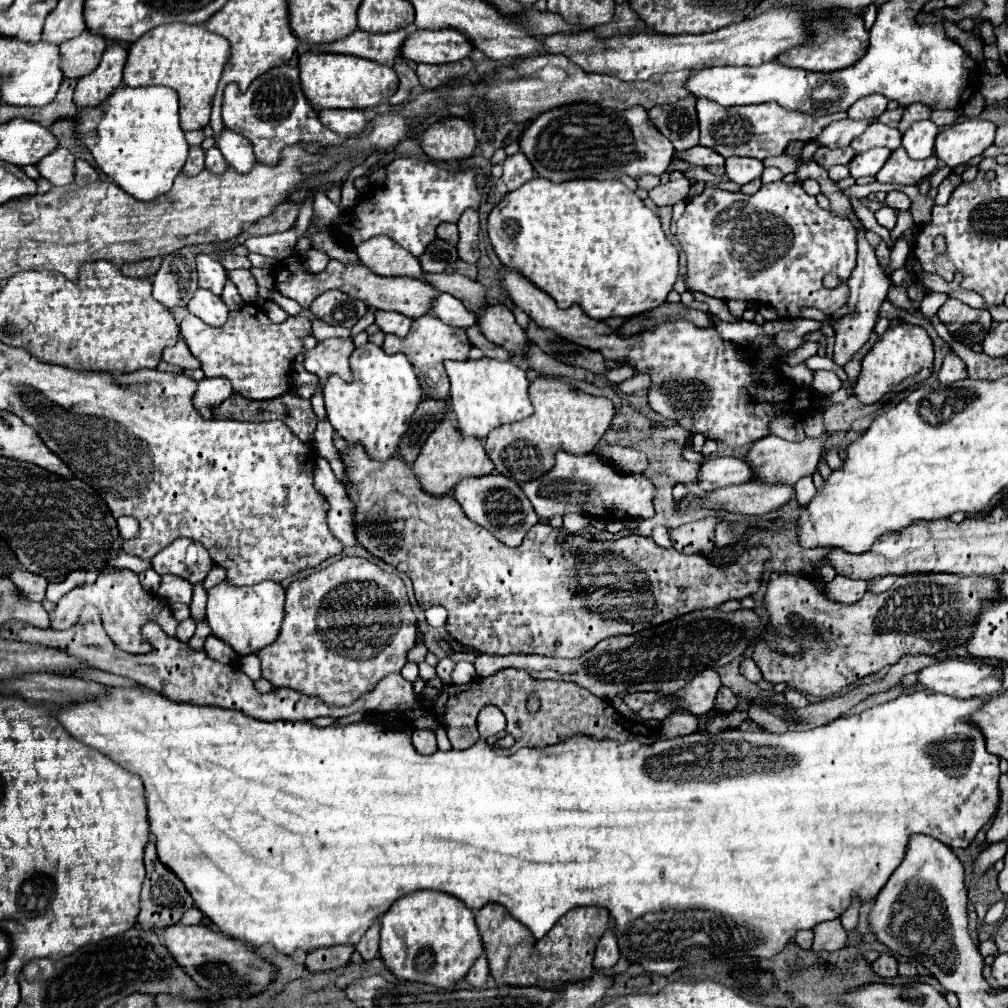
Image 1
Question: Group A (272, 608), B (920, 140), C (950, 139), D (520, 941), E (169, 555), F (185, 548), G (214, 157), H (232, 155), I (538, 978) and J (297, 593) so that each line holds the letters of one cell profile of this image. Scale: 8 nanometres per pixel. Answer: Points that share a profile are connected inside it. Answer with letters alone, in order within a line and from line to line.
A
B
C
D I
E F
G
H
J

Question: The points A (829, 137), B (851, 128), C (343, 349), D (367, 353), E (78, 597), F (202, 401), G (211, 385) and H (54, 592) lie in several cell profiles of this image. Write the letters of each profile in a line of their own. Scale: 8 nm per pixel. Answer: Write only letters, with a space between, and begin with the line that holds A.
A B
C
D
E
F G
H

